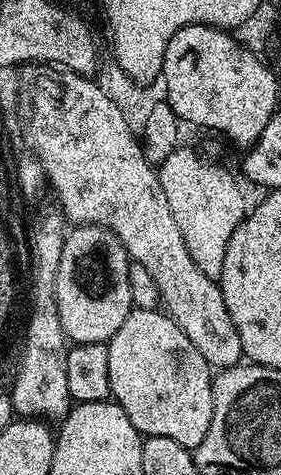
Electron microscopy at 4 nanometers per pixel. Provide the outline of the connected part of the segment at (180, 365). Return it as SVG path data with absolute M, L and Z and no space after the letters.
M134 308L127 316L127 320L123 320L123 324L119 324L119 332L115 332L115 336L109 339L107 345L109 347L107 352L109 393L112 401L117 402L123 408L123 412L127 412L127 416L131 420L131 424L135 424L138 434L142 436L167 436L178 444L183 444L183 448L192 451L196 450L199 444L203 444L203 436L207 436L207 428L211 428L213 374L211 373L211 367L207 364L207 360L203 360L203 356L199 356L199 348L195 348L195 344L191 344L191 340L187 340L187 336L179 328L179 324L175 324L172 318L160 309L138 310Z

